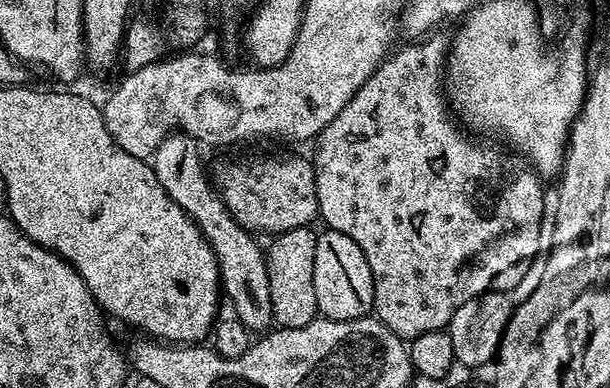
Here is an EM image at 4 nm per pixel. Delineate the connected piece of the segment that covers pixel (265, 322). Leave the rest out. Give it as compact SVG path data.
M180 131L167 134L153 152L151 164L163 191L199 227L217 257L221 272L221 288L224 300L233 308L235 315L251 331L265 331L274 324L271 309L271 287L267 279L266 250L257 246L258 238L242 227L227 211L220 192L205 174L201 162L202 146L193 137Z

